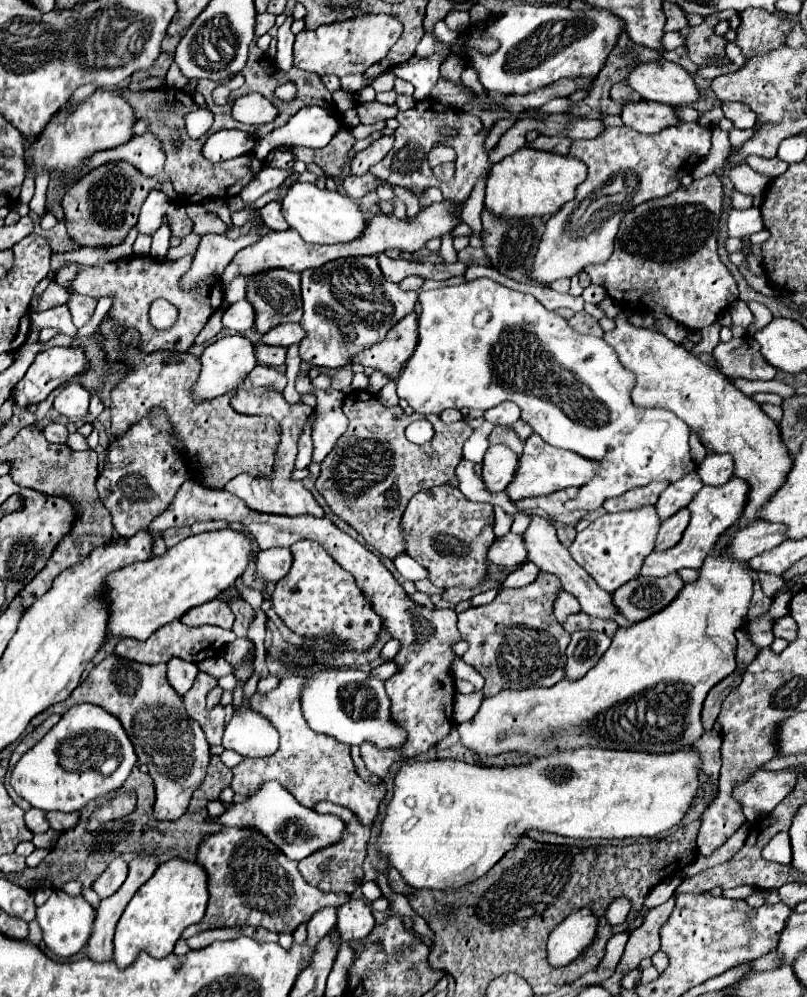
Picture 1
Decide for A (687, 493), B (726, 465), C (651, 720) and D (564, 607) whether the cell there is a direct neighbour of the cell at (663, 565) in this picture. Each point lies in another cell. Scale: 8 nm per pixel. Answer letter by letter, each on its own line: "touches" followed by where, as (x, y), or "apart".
A: touches (694, 496)
B: touches (718, 485)
C: touches (711, 551)
D: apart

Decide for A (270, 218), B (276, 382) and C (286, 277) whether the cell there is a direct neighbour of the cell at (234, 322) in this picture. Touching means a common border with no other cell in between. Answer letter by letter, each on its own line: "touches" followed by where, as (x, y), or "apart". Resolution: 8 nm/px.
A: apart
B: apart
C: touches (254, 310)

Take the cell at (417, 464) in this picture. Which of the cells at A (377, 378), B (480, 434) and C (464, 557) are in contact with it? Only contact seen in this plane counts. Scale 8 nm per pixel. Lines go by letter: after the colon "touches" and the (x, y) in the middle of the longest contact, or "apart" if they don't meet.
A: touches (371, 393)
B: touches (464, 442)
C: touches (406, 506)

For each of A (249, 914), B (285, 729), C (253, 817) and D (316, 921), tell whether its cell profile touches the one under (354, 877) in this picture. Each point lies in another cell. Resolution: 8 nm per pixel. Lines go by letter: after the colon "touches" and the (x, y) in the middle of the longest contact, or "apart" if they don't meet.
A: touches (318, 887)
B: touches (344, 807)
C: touches (336, 842)
D: apart

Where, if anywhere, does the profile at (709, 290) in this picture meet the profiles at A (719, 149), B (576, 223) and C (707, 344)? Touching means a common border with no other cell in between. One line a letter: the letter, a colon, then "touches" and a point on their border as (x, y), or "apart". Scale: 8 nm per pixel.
A: touches (703, 175)
B: touches (622, 218)
C: touches (708, 325)

